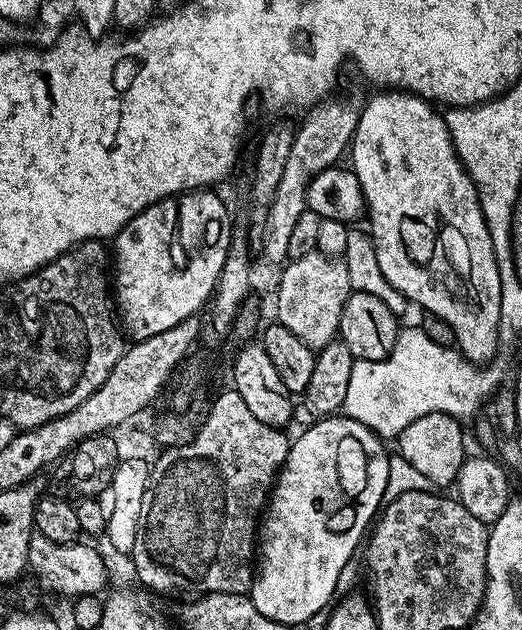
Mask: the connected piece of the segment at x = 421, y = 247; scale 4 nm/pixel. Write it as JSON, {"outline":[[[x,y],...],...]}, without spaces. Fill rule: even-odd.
{"outline":[[[380,92],[377,98],[372,98],[360,111],[360,119],[357,122],[350,143],[350,156],[352,162],[350,168],[358,176],[358,184],[362,184],[364,193],[364,204],[366,207],[366,222],[372,225],[370,237],[374,244],[374,256],[378,258],[378,268],[382,270],[382,276],[403,298],[409,303],[421,306],[421,311],[438,316],[454,328],[456,337],[455,345],[464,357],[477,364],[491,363],[491,358],[495,356],[496,349],[502,346],[500,341],[500,309],[502,308],[502,280],[498,272],[498,264],[494,256],[494,244],[490,240],[490,232],[486,228],[486,220],[482,216],[480,201],[476,195],[476,185],[470,180],[470,176],[464,171],[464,165],[460,163],[460,158],[456,155],[456,150],[452,147],[450,134],[444,123],[443,113],[433,103],[426,102],[415,94],[407,92]],[[395,198],[412,198],[408,206],[403,206],[400,202],[395,202]]]}

